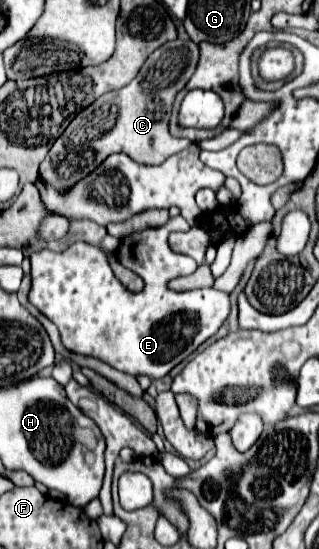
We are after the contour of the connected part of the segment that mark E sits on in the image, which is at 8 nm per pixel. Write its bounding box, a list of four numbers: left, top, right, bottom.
[28,216,230,378]

